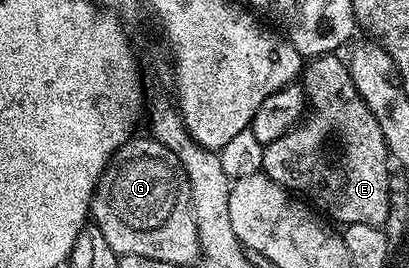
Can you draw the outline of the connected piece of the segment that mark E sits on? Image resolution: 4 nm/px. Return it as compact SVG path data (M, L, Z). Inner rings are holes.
M338 54L320 56L305 65L300 83L306 89L310 109L289 132L265 145L261 171L287 192L305 198L331 221L339 220L342 226L363 223L382 228L388 218L392 161L386 150L384 134L380 134L380 122L373 117L364 98L360 98L347 61L340 57Z

